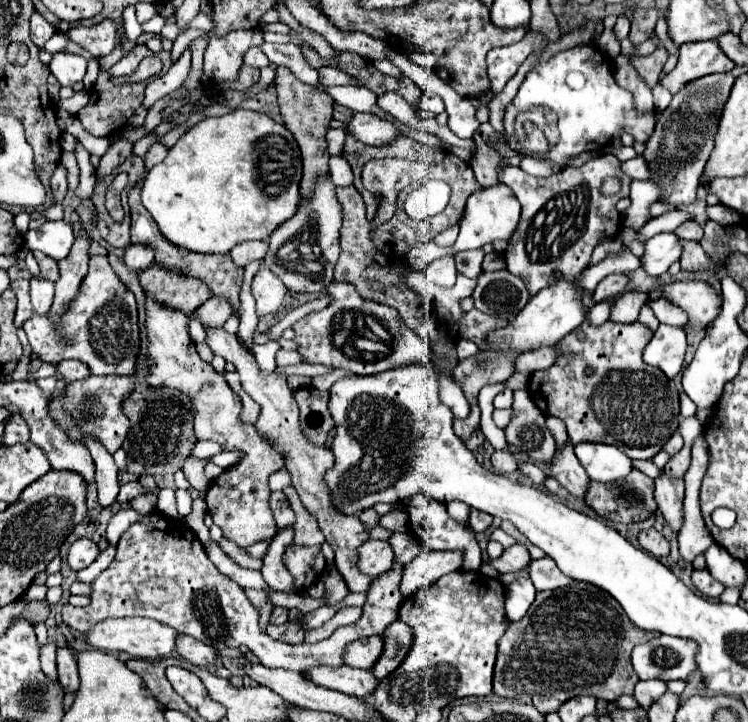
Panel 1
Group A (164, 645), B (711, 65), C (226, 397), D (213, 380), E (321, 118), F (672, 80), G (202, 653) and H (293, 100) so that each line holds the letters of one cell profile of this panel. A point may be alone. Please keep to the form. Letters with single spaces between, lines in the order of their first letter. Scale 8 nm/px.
A
B F
C D
E H
G

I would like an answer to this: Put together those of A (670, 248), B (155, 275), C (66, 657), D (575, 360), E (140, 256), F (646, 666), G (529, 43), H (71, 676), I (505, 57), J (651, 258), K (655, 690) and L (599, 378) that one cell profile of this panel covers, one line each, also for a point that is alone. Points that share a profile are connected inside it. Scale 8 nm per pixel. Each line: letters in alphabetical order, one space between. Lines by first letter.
A J
B
C H
D L
E
F
G I
K

